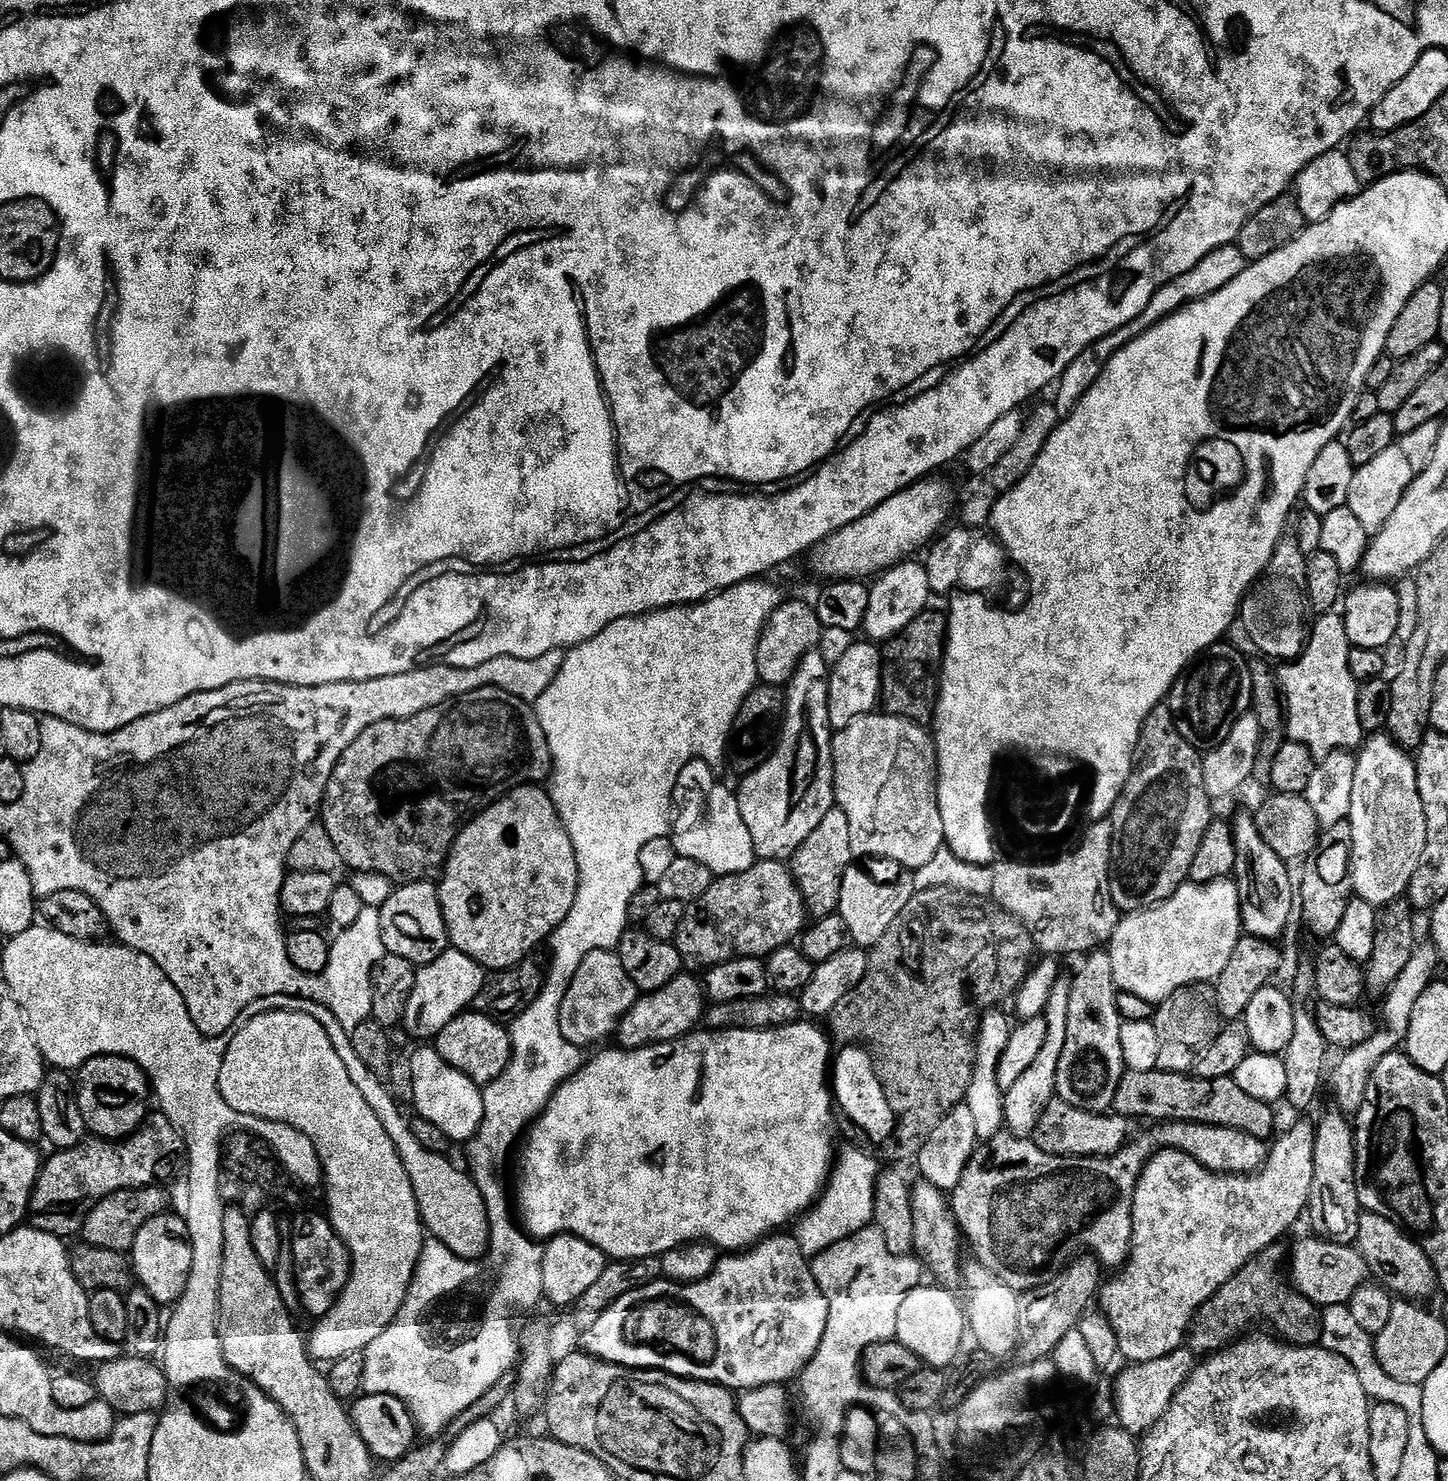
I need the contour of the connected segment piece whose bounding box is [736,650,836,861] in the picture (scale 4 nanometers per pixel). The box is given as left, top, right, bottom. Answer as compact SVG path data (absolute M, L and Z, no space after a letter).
M820 650L808 652L794 674L794 678L788 681L786 691L788 693L788 710L784 718L782 735L776 746L776 753L766 760L762 766L758 766L758 770L754 770L749 776L743 777L739 781L740 788L738 787L736 792L736 801L742 810L742 822L746 822L746 830L750 830L750 838L754 838L756 855L761 860L787 861L795 856L796 851L802 846L802 842L806 842L806 838L810 838L810 834L814 834L814 830L818 830L822 818L826 818L828 811L836 804L836 783L834 782L834 762L832 761L834 725L832 723L832 703L830 702L830 660L828 664L827 658L820 653Z

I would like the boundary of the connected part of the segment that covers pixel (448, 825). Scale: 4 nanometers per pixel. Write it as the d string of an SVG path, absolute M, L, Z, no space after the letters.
M483 688L448 700L445 704L439 704L430 710L422 710L422 714L414 714L414 718L383 720L362 730L362 734L358 734L358 738L354 738L354 742L344 751L342 758L336 764L336 769L332 772L330 782L324 791L322 823L326 834L330 834L340 855L341 865L345 869L352 868L353 873L382 874L393 882L435 881L443 873L444 865L448 862L448 855L452 852L452 843L456 840L457 832L476 815L478 810L489 808L494 801L500 800L507 792L512 792L515 788L543 785L551 775L550 746L546 742L546 734L536 716L535 707L529 701L514 698L514 694L506 694L506 690L501 688Z

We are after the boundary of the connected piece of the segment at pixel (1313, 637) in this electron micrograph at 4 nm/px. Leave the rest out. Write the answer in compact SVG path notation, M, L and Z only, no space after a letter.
M1333 610L1316 619L1309 631L1308 645L1299 655L1300 660L1280 672L1280 684L1286 703L1287 739L1291 743L1305 744L1314 750L1324 747L1328 750L1354 750L1363 743L1366 733L1361 726L1359 714L1360 682L1354 678L1349 666L1353 647L1346 634L1341 613Z

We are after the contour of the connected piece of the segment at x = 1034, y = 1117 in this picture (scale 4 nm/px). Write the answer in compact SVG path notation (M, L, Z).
M1061 978L1056 981L1050 990L1050 1002L1044 1007L1044 1020L1047 1021L1046 1043L1038 1058L1026 1069L1026 1074L1010 1086L1010 1090L1004 1093L1004 1123L1007 1131L1014 1136L1031 1137L1033 1130L1038 1126L1038 1118L1042 1118L1042 1110L1056 1096L1056 1079L1058 1078L1058 1062L1062 1058L1062 1050L1066 1046L1066 1026L1070 1018L1070 990L1071 979Z

